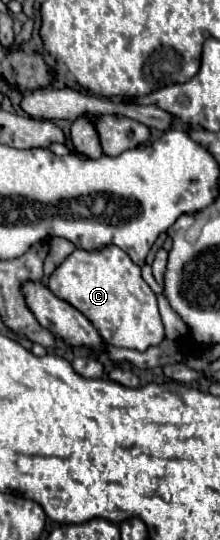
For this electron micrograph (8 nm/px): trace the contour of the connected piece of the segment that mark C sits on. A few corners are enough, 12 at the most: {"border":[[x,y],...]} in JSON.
{"border":[[115,245],[49,275],[113,347],[165,337],[155,293]]}

